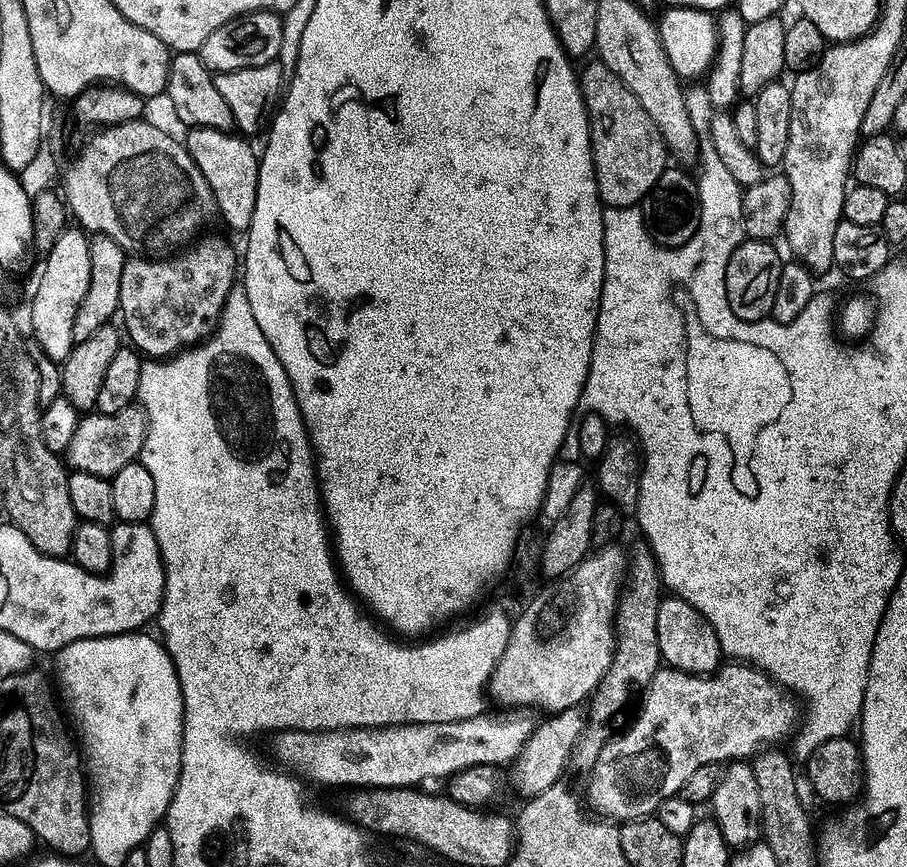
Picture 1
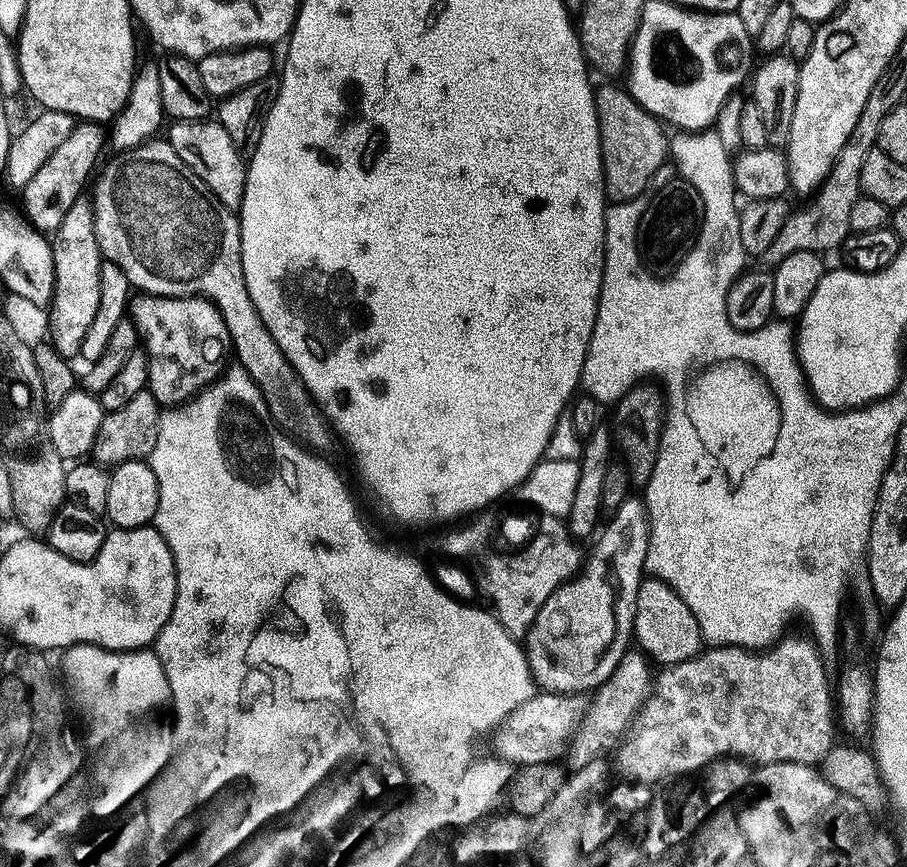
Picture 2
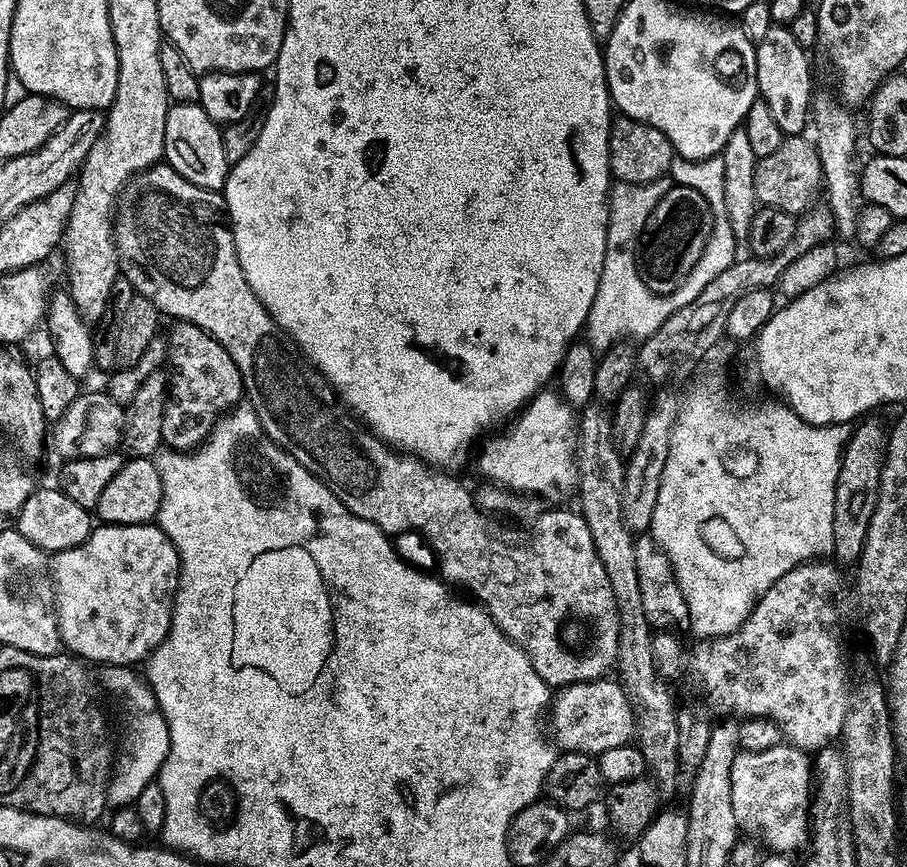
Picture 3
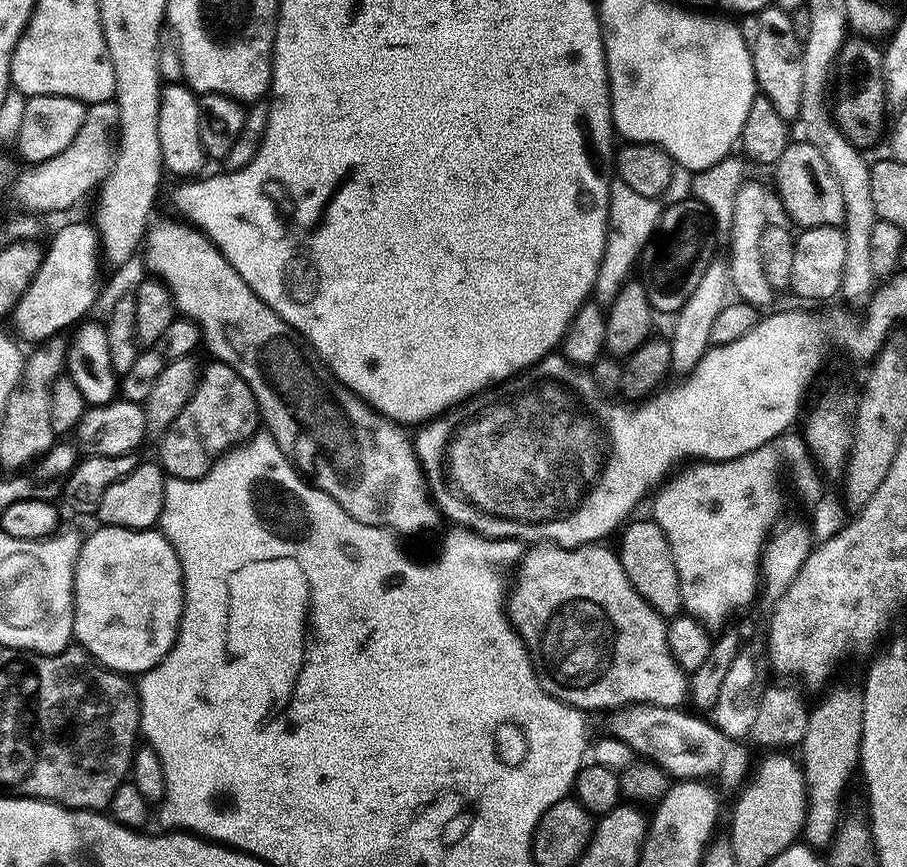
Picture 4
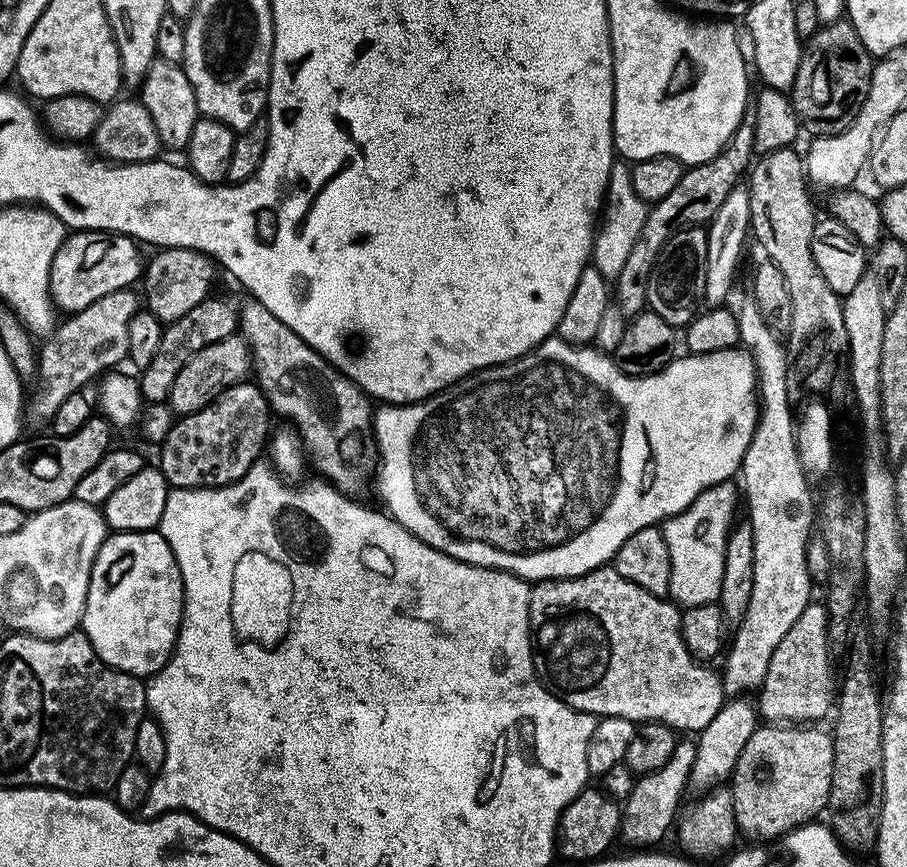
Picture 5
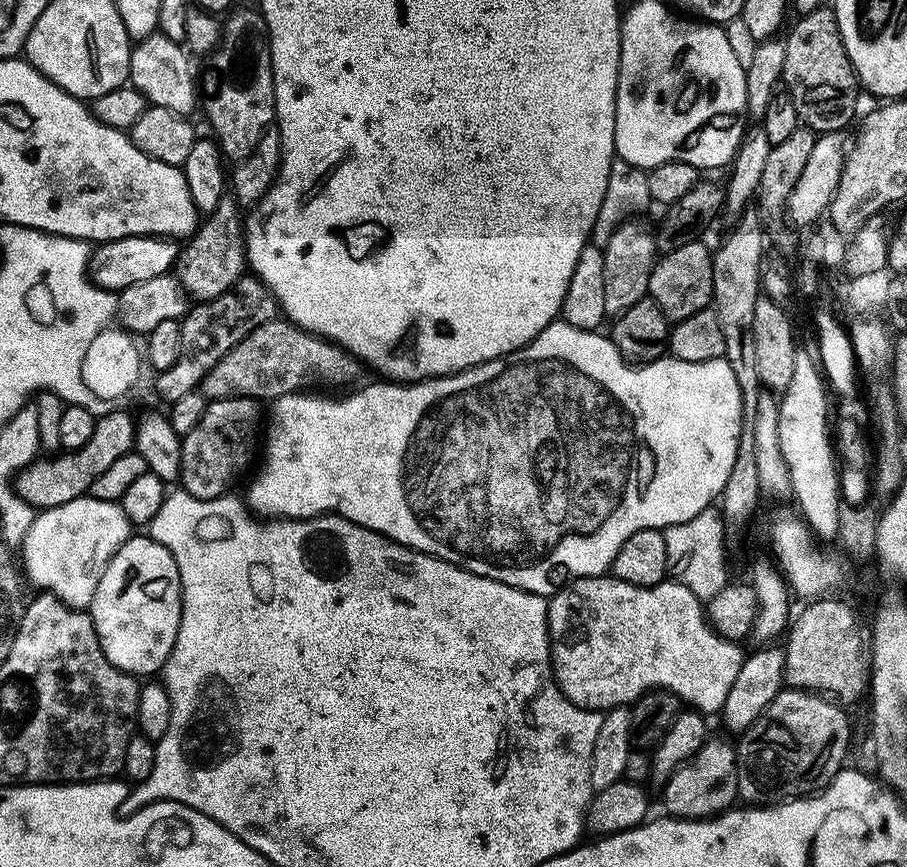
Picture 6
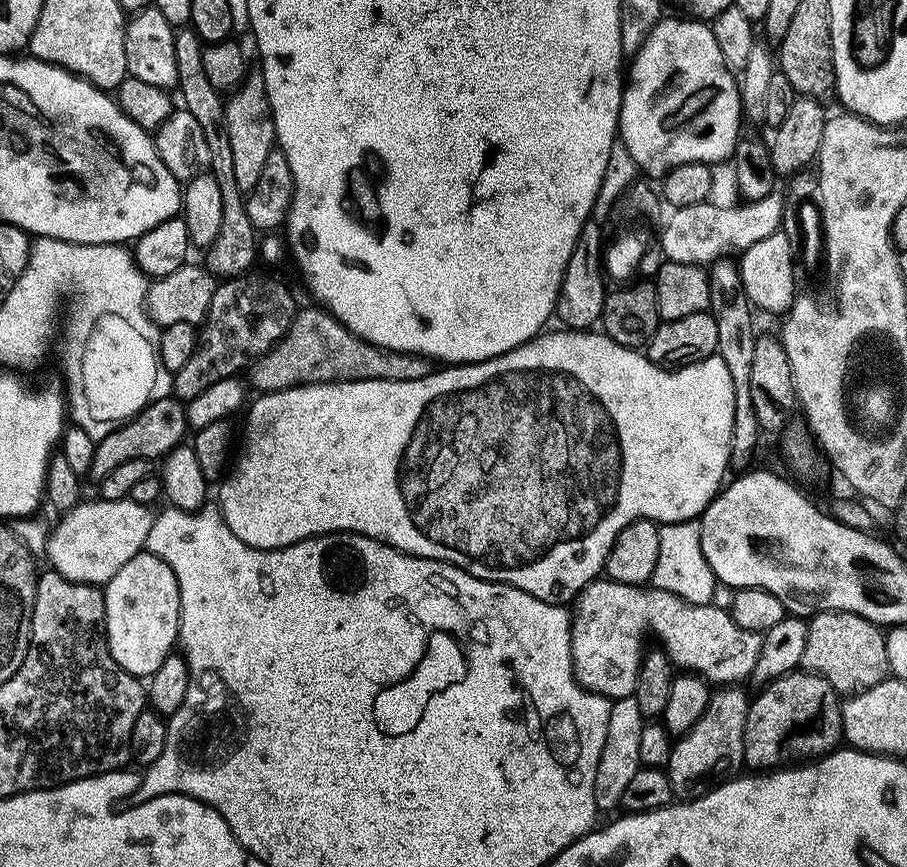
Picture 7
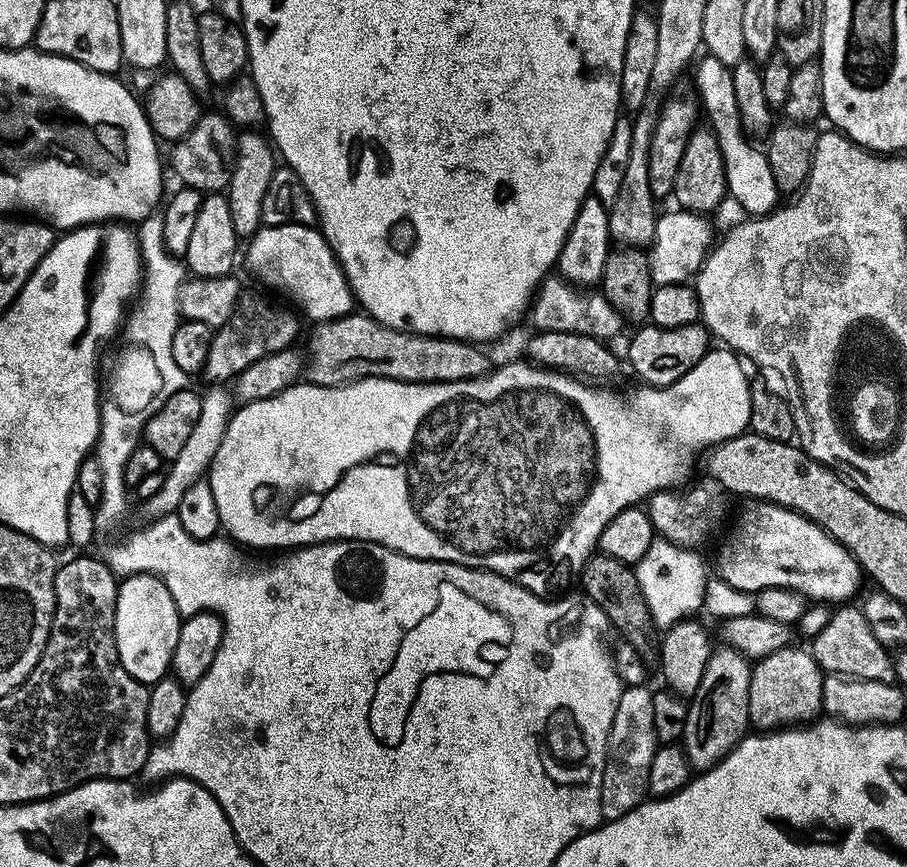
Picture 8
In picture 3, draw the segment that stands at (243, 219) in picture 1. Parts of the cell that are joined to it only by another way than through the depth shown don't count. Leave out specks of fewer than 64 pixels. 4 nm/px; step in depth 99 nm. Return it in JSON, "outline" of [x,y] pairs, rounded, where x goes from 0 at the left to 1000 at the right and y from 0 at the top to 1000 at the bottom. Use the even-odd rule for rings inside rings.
{"outline":[[[191,119],[183,136],[183,168],[181,185],[185,193],[201,201],[205,210],[226,217],[233,221],[246,223],[251,212],[254,190],[249,182],[247,153],[244,144],[237,143],[227,127],[215,120]]]}

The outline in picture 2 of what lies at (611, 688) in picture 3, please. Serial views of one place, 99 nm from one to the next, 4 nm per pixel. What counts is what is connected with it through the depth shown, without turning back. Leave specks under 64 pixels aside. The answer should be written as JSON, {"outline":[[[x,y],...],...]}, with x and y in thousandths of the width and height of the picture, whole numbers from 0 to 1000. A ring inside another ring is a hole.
{"outline":[[[596,797],[580,810],[546,845],[546,866],[552,875],[569,884],[607,881],[625,873],[631,854],[648,829],[649,809],[639,800]]]}

